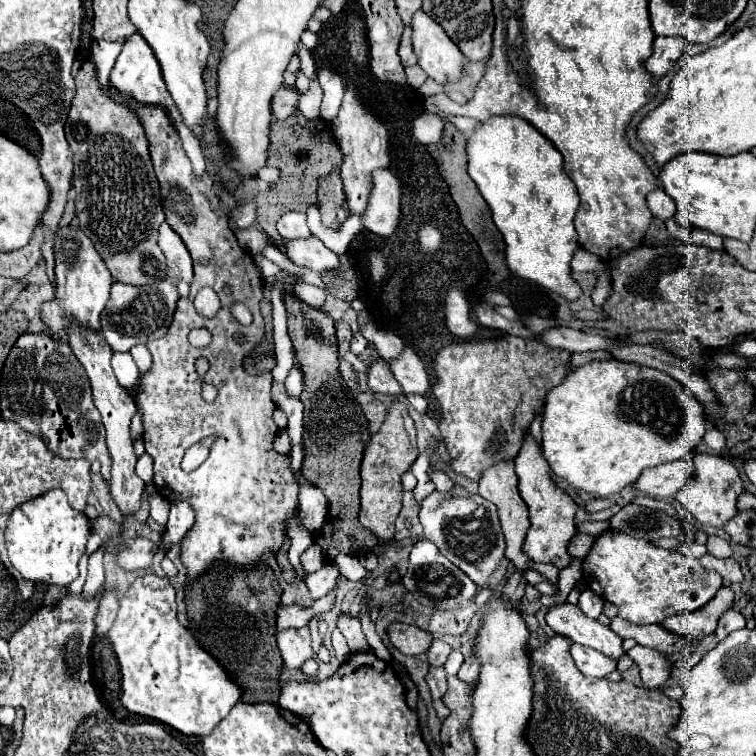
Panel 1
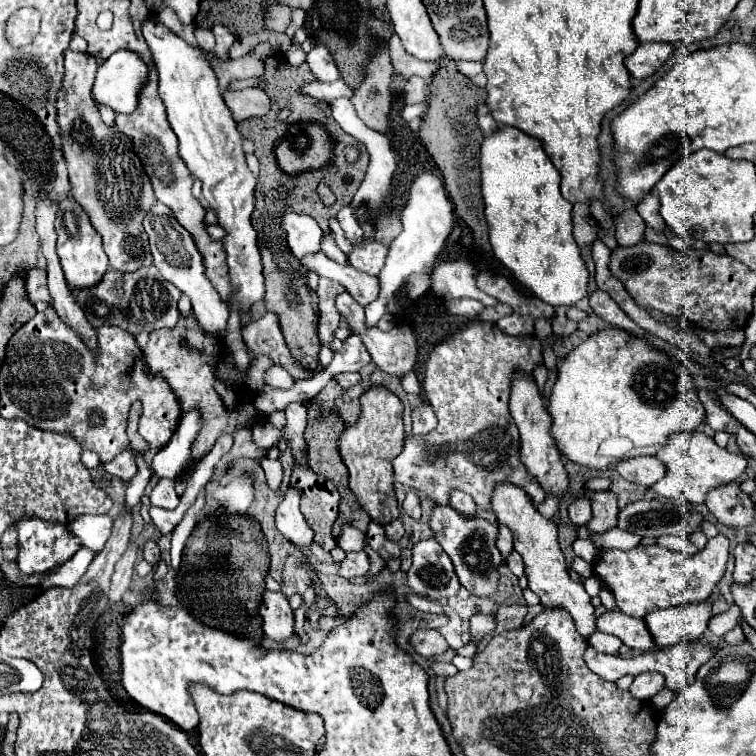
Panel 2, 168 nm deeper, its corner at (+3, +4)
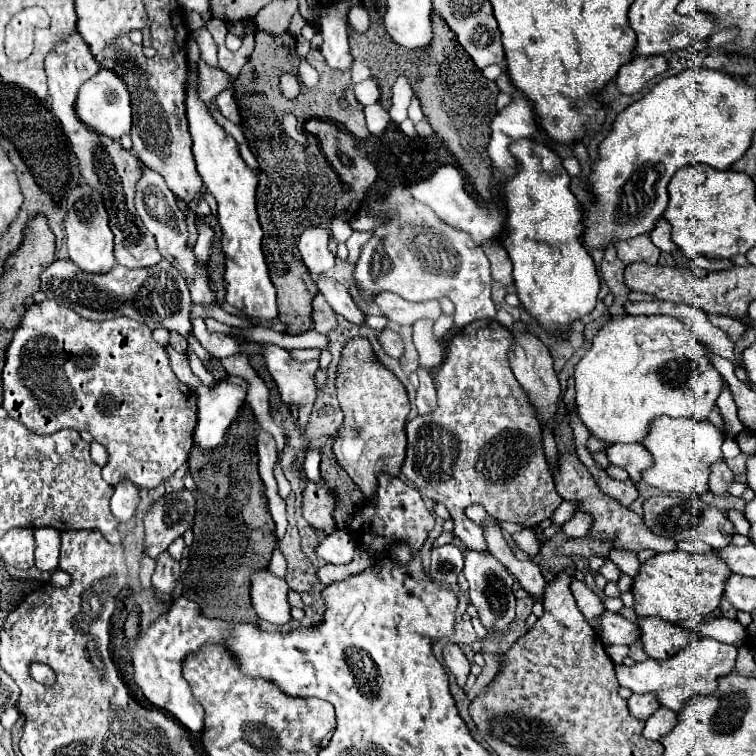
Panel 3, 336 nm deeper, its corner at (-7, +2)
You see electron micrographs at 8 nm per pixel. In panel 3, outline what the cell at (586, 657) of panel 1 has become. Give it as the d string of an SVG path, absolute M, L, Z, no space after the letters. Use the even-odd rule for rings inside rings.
M696 637L690 647L678 651L674 657L670 659L646 659L640 663L634 663L630 667L626 665L616 665L616 679L622 687L632 689L634 693L656 693L660 699L660 705L670 707L672 711L682 711L684 703L688 703L688 699L692 699L692 695L708 695L712 691L716 691L716 679L720 675L726 675L734 669L736 665L736 647L716 641L712 637Z

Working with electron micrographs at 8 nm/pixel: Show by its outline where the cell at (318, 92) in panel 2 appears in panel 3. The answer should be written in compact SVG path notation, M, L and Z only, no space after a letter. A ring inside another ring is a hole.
M370 77L370 79L366 79L366 81L362 81L362 83L358 83L358 85L356 85L354 95L356 95L358 103L362 103L362 105L366 107L366 105L372 105L372 103L376 103L376 101L378 101L380 91L378 91L376 81Z

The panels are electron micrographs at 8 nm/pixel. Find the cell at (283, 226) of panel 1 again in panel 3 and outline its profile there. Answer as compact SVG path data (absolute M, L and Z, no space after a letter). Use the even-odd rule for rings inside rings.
M306 227L306 231L298 241L302 261L306 263L312 277L326 273L336 263L336 257L328 249L328 241L330 241L330 233L322 227Z

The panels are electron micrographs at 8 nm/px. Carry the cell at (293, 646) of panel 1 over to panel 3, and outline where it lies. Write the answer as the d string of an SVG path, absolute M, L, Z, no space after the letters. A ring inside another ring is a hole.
M258 571L252 573L252 607L256 609L258 617L274 623L274 625L286 625L292 621L292 607L288 603L288 583L270 571Z

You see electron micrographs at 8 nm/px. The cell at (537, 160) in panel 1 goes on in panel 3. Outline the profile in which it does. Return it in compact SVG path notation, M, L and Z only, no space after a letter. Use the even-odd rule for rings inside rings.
M520 139L510 145L510 153L518 161L518 165L516 173L508 177L502 187L504 201L508 207L502 245L514 265L512 277L516 293L526 311L536 317L544 325L544 329L564 329L568 323L582 319L594 309L600 291L600 277L596 273L596 265L580 241L580 235L584 233L580 201L570 191L570 175L562 167L562 159L546 145L536 143L532 139Z

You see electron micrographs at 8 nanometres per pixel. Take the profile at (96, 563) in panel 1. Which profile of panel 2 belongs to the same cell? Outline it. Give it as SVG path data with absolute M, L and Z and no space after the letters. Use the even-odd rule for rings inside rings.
M108 513L84 515L70 523L74 535L80 537L82 545L90 547L94 551L104 549L104 543L108 541L108 537L112 533L112 525L114 525L114 519Z

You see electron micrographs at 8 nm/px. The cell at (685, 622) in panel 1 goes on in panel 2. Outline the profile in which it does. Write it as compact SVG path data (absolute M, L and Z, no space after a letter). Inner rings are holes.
M694 603L674 609L658 609L644 617L656 647L672 647L676 643L692 643L708 629L710 603Z

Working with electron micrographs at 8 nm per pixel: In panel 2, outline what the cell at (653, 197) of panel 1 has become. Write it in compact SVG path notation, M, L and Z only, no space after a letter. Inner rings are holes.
M648 193L648 197L644 197L644 199L640 201L640 205L636 207L636 211L638 211L640 217L646 221L648 227L652 227L652 229L658 231L658 233L664 233L666 223L664 223L664 219L660 217L658 207L660 207L660 201L658 201L656 193Z

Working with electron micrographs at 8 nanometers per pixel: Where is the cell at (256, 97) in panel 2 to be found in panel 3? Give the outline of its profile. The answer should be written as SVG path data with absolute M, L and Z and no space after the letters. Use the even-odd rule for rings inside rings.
M228 87L226 91L222 91L218 97L216 97L216 105L220 109L220 113L230 119L232 123L240 125L240 107L236 103L236 97L234 97L234 91L232 87Z

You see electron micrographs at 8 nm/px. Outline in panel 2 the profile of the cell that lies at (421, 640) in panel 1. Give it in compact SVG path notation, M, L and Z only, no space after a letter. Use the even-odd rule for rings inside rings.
M430 629L416 631L412 635L410 643L424 657L436 657L436 655L440 655L440 653L444 653L444 651L450 649L448 643L446 643L446 639L438 631L430 631Z

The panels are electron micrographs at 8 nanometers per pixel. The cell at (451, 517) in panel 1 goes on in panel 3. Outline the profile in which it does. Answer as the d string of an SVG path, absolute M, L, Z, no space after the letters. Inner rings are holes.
M464 549L464 577L470 583L470 599L472 605L476 607L482 625L488 631L506 631L508 625L514 621L514 607L516 607L516 597L512 593L512 583L514 575L508 573L508 569L490 553L486 551L474 551L474 549Z

